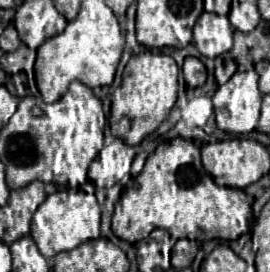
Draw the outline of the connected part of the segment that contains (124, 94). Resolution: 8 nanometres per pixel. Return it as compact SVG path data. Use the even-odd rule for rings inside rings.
M155 50L134 54L124 68L122 84L111 96L110 132L130 146L139 145L170 114L178 93L179 66L172 56Z

